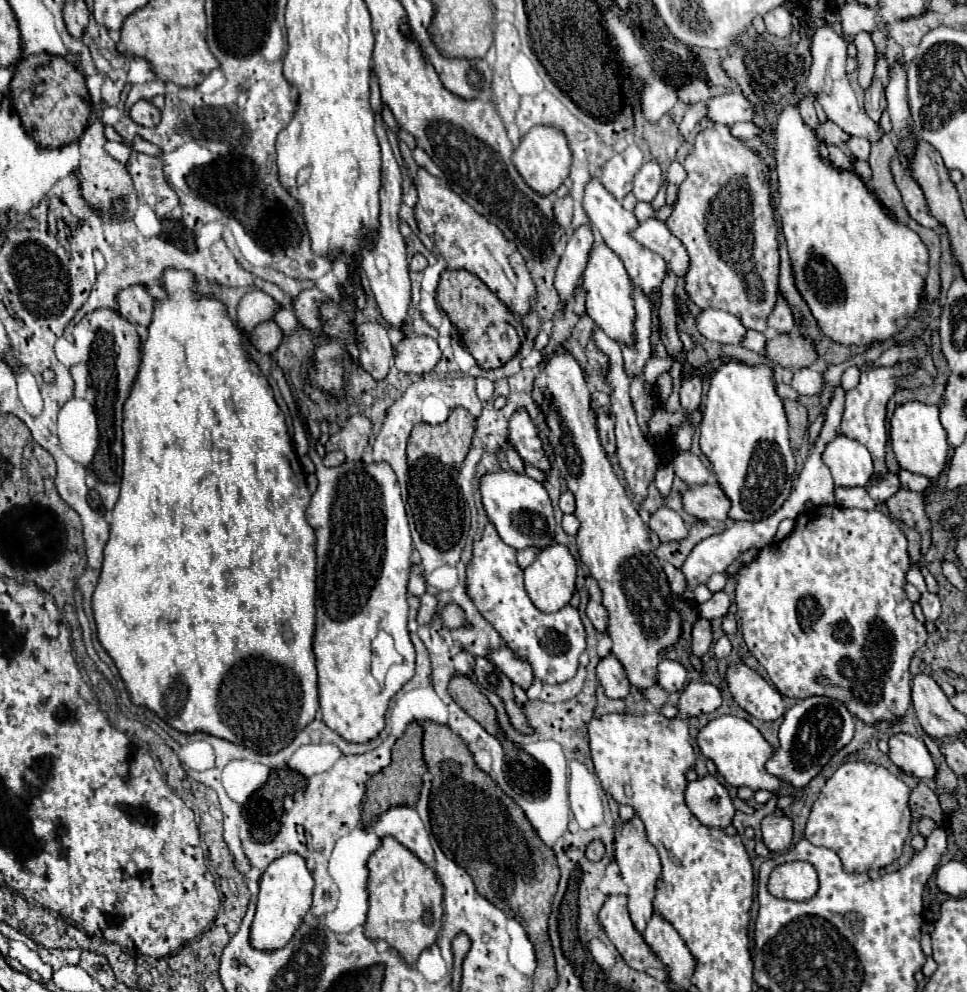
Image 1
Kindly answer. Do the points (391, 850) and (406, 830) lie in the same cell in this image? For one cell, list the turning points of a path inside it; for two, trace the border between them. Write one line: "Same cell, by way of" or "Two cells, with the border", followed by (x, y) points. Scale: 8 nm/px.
Two cells, with the border (382, 840), (387, 836), (394, 837), (398, 843), (401, 843), (408, 851), (411, 851), (418, 857), (424, 865), (432, 867)

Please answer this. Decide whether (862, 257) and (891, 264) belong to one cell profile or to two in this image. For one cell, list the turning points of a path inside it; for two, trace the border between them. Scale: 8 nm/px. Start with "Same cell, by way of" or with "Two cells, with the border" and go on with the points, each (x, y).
Same cell, by way of (878, 250)

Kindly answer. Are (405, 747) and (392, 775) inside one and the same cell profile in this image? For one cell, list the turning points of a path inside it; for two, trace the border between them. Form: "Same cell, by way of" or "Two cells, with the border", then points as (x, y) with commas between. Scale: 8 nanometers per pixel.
Same cell, by way of (398, 761)

